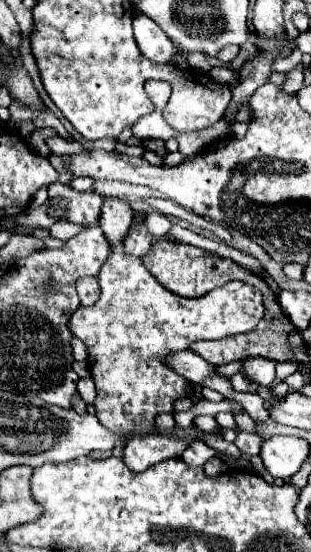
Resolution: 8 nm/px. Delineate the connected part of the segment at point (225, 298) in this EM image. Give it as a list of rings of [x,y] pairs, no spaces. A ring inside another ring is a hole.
[[[105,197],[99,227],[103,229],[105,237],[111,243],[111,255],[99,273],[101,297],[91,307],[77,307],[77,311],[73,313],[73,317],[69,321],[69,329],[89,349],[87,361],[89,361],[91,375],[93,375],[95,387],[97,387],[97,397],[95,397],[93,405],[95,405],[95,415],[99,417],[99,421],[117,433],[127,433],[127,431],[129,433],[131,431],[147,433],[149,427],[155,425],[155,415],[159,415],[163,411],[173,413],[175,399],[187,395],[185,387],[189,385],[189,381],[183,379],[181,375],[177,375],[173,369],[169,369],[163,363],[165,355],[169,355],[171,351],[189,349],[191,343],[201,341],[201,339],[223,339],[227,335],[253,331],[255,325],[263,319],[265,307],[263,307],[261,291],[247,283],[241,283],[241,281],[229,281],[227,285],[217,287],[217,289],[209,291],[207,295],[195,297],[195,299],[179,297],[179,295],[167,291],[145,269],[141,259],[129,257],[121,251],[123,239],[129,231],[131,221],[133,221],[133,209],[129,207],[129,203],[125,203],[121,199]]]

